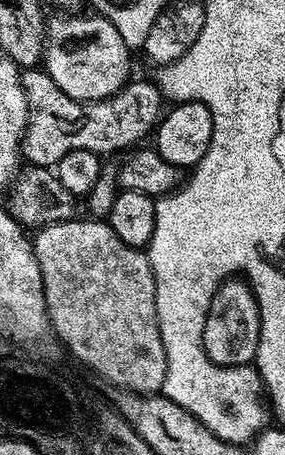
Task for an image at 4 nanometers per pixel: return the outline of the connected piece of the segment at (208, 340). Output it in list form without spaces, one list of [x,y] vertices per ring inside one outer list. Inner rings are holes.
[[[227,279],[210,298],[208,319],[204,323],[203,344],[216,364],[244,365],[258,355],[262,338],[262,315],[255,290],[245,280]]]

